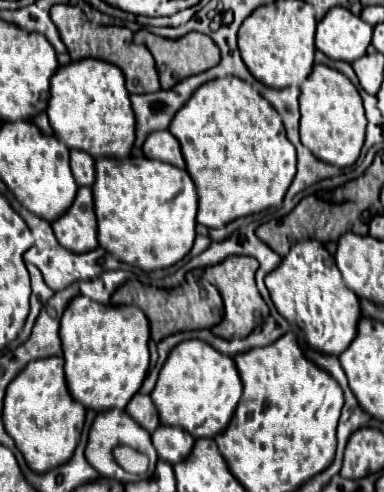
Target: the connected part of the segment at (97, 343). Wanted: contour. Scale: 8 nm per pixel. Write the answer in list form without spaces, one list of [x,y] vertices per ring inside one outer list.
[[[75,297],[61,317],[59,335],[71,397],[95,413],[109,409],[123,411],[139,391],[149,367],[149,323],[143,311],[133,305],[105,307],[87,297]]]

